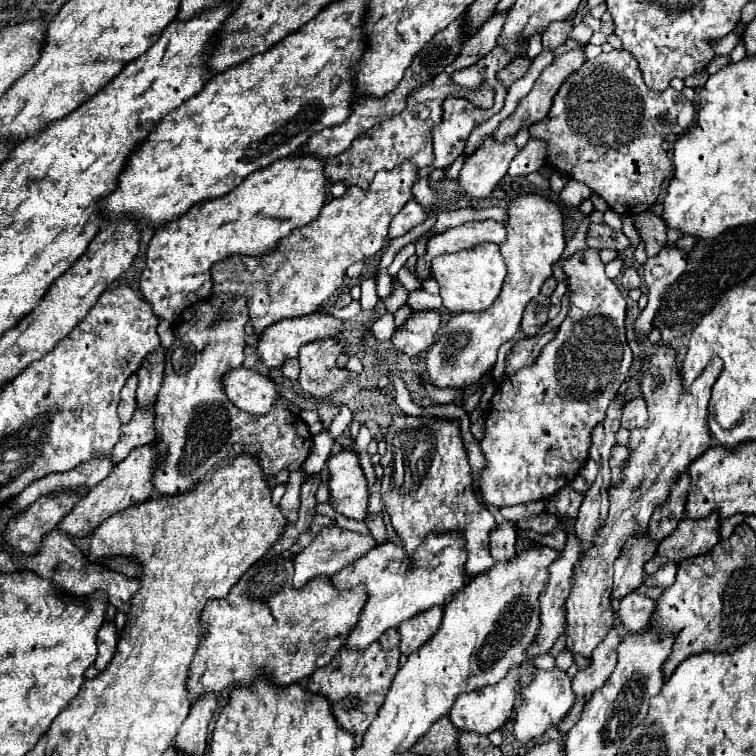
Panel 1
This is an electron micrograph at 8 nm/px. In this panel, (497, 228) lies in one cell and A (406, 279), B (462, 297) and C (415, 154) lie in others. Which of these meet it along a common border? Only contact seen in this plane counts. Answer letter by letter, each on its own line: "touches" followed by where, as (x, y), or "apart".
A: touches (417, 281)
B: touches (460, 250)
C: apart

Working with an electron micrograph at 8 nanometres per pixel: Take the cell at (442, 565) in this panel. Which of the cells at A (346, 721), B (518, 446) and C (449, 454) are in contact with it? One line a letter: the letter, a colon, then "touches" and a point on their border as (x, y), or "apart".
A: touches (360, 648)
B: apart
C: touches (443, 532)

